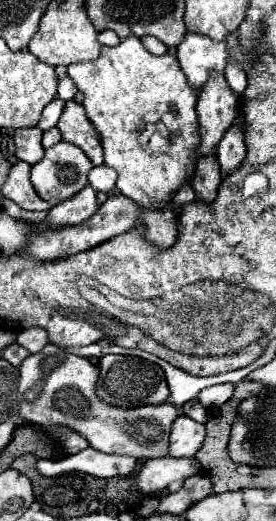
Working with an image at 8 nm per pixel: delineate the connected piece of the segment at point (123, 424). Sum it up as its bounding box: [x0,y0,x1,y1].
[19,345,181,459]

